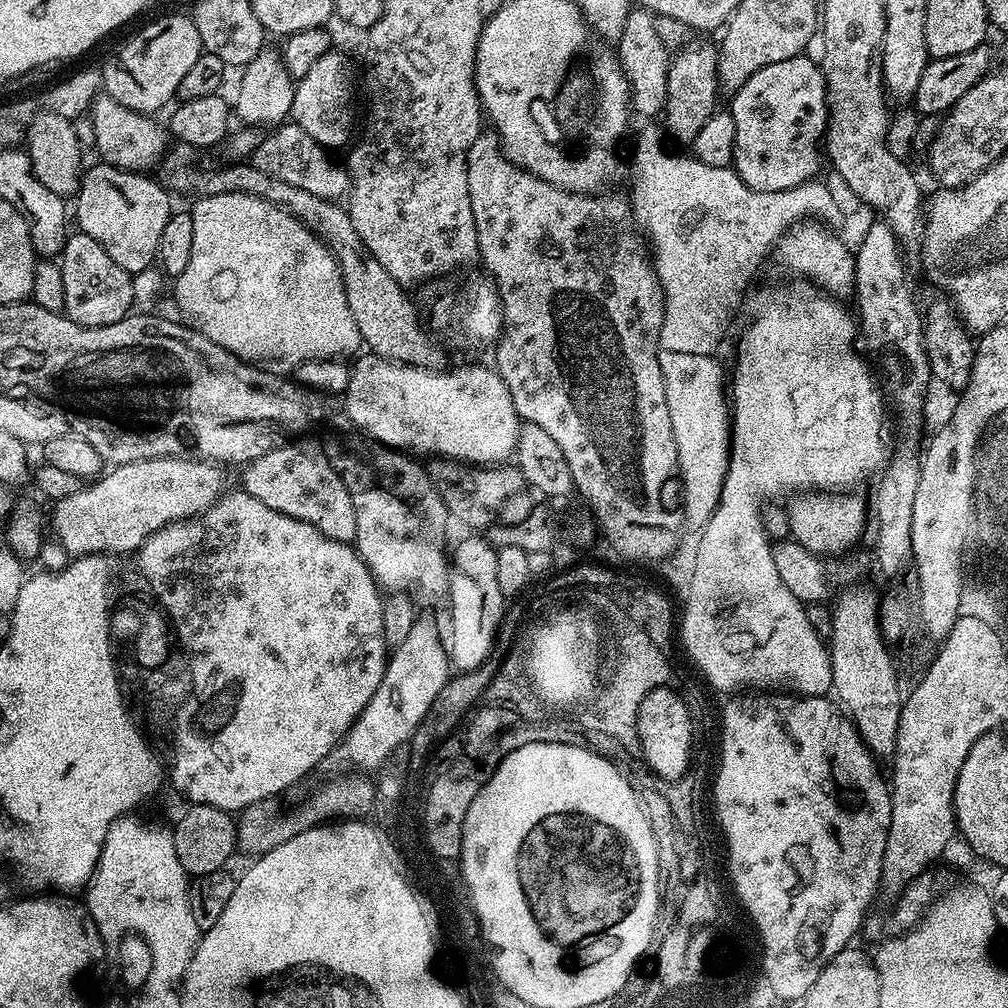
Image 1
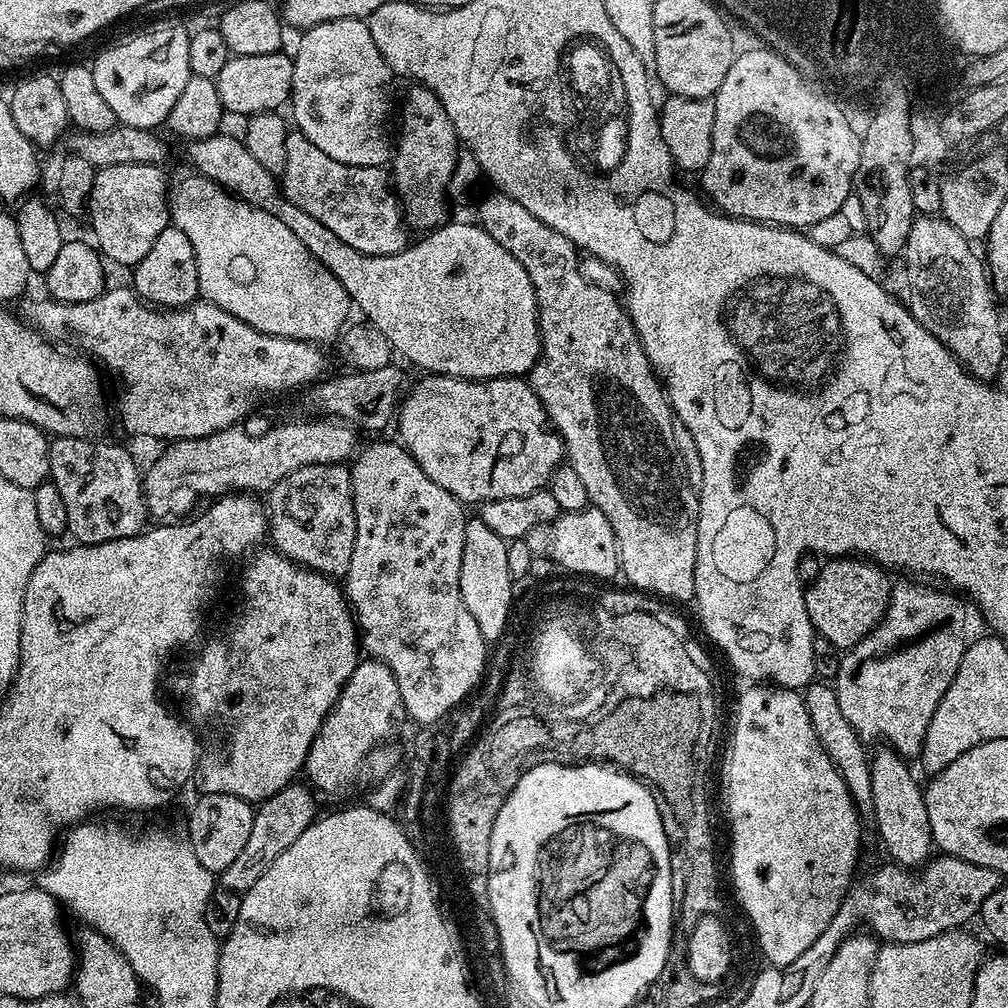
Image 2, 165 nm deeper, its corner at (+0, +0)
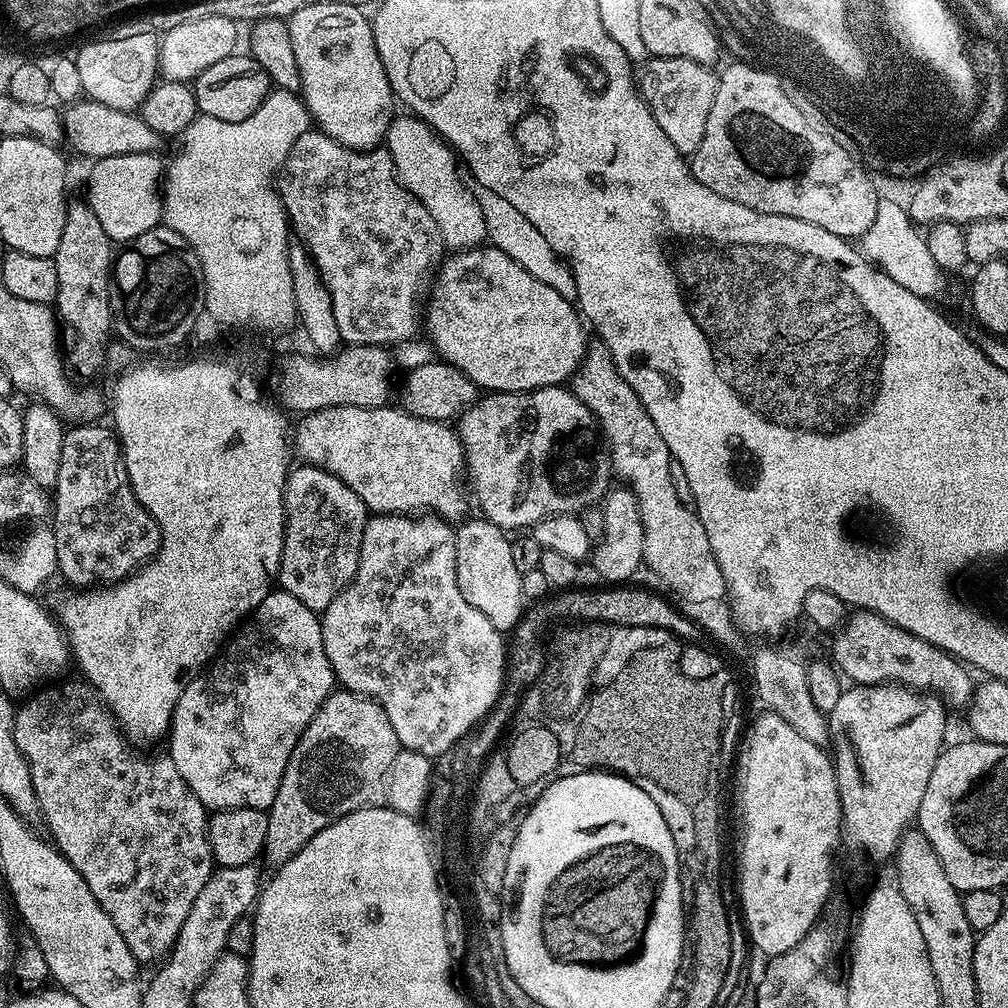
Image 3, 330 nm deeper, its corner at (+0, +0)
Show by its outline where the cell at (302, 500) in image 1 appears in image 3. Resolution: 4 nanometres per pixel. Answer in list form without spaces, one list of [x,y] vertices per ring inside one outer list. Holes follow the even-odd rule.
[[[301,463],[293,467],[289,471],[284,491],[284,545],[280,559],[279,587],[294,594],[302,606],[323,614],[330,602],[334,602],[340,592],[348,587],[358,570],[362,536],[369,519],[370,513],[362,498],[358,498],[358,494],[354,494],[354,490],[350,490],[350,486],[346,486],[346,482],[340,480],[335,473],[318,468],[315,464]]]

